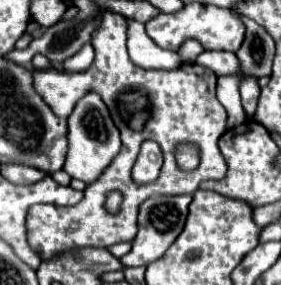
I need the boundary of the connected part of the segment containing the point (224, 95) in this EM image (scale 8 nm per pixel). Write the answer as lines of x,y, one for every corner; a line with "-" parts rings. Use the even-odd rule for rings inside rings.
219,77
219,101
227,109
227,127
239,127
247,121
247,115
239,97
239,81
237,77

